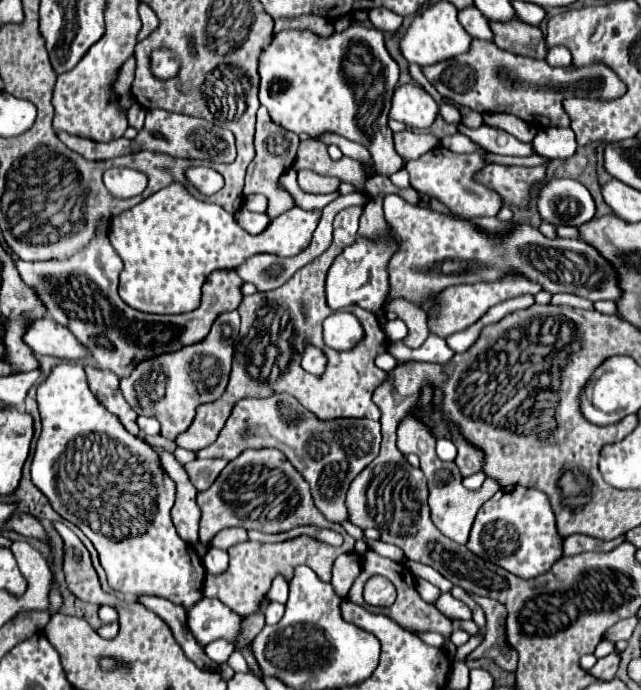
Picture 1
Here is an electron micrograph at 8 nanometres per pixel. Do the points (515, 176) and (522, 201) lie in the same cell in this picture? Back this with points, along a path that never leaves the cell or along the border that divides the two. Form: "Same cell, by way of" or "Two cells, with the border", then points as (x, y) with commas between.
Same cell, by way of (520, 199)

